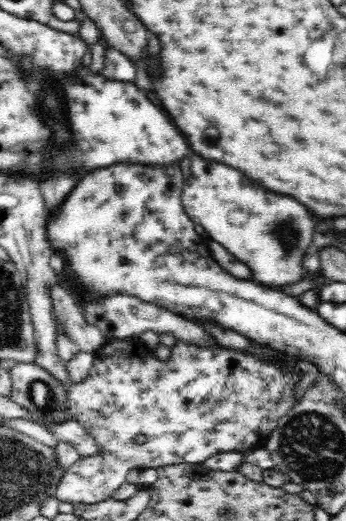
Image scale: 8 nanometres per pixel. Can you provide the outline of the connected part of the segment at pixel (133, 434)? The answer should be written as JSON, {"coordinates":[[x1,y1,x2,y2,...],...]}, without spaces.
{"coordinates":[[129,337,129,339,117,339,117,341,107,341,101,349,97,349,93,353,93,367,87,375,85,381,81,381,79,385,69,385,69,397,67,397,67,407,69,407,69,419,81,419,83,427,89,431,89,435,93,437,93,441,99,445,99,455,95,457,81,457,77,463,73,463,71,467,67,467,65,475,59,479,59,487,55,491,53,497,57,497,61,503,73,503,73,505,93,505,93,503,103,503,107,499,111,499,113,491,119,489,125,483,125,477,129,473,129,469,145,469,145,467,163,467,163,465,173,465,173,463,205,463,209,457,213,457,215,453,223,453,223,451,247,451,247,449,255,449,255,447,263,447,267,437,271,435,271,431,277,427,277,421,289,413,289,409,297,403,293,401,293,389,301,379,301,371,293,371,291,367,275,367,271,363,263,363,259,361,255,355,247,355,235,349,225,349,221,345,215,347,195,347,189,343,179,341,173,349,171,349,171,359,169,361,159,361,159,357,155,357,153,353,147,353,145,345,139,341,139,337]]}

